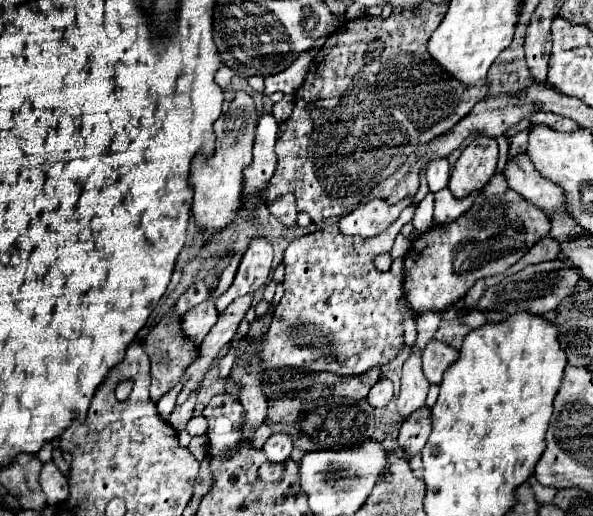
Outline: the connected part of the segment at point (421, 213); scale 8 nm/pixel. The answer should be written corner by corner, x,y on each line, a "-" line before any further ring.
429,192
416,209
412,224
420,233
425,232
433,225
434,194

